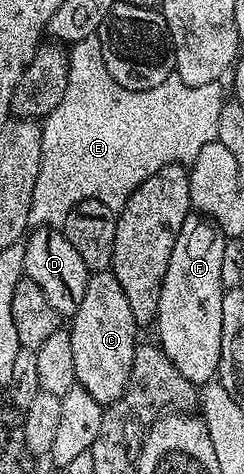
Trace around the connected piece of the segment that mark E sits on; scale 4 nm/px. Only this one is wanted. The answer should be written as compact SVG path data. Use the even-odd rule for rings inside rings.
M96 34L82 38L78 43L71 45L68 53L68 65L70 66L70 74L66 82L66 94L62 94L62 102L58 102L58 106L54 106L51 114L43 117L42 120L44 130L42 134L42 158L40 159L40 169L38 170L38 182L34 182L34 202L30 202L29 225L63 229L64 219L68 211L83 200L106 202L106 206L110 206L112 212L119 213L120 209L126 206L130 194L134 194L134 190L138 190L138 186L142 186L142 182L146 182L146 178L150 178L161 166L170 166L171 164L191 165L202 146L216 140L218 113L222 110L226 99L226 88L225 85L223 88L223 83L217 82L191 88L178 78L170 78L166 82L162 82L162 86L154 86L150 90L142 90L141 92L138 90L126 90L126 86L118 86L118 82L114 82L114 78L110 78L102 58L100 37Z

